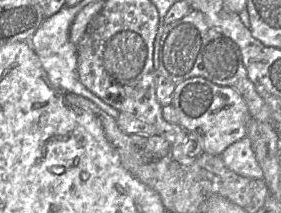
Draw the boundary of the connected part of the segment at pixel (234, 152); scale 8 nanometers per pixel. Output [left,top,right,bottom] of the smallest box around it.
[220,137,264,179]

